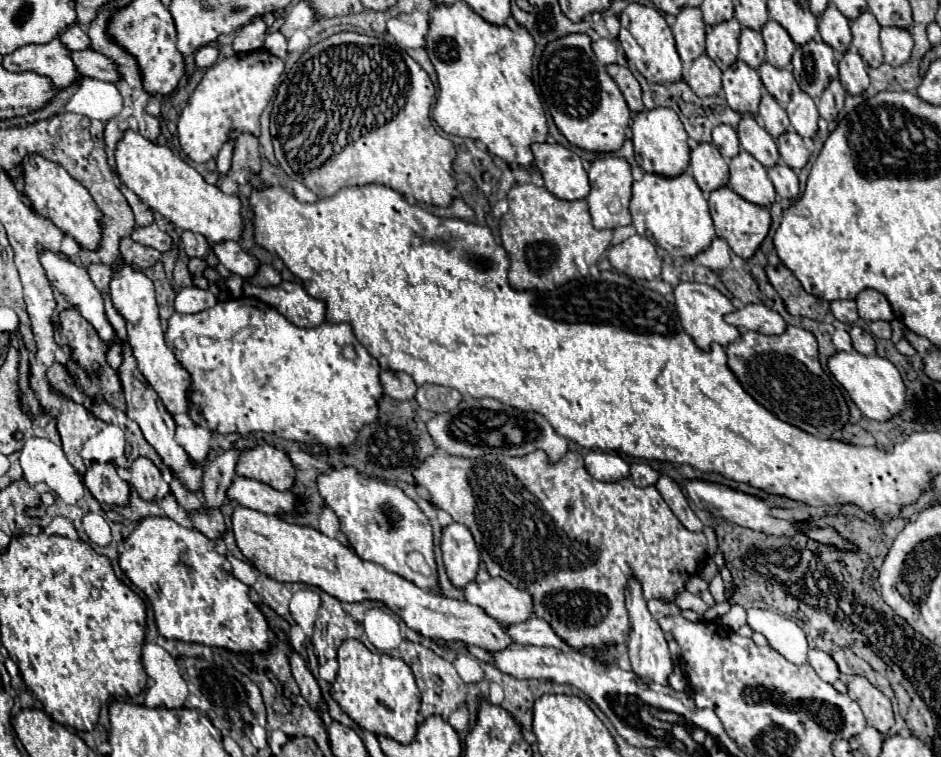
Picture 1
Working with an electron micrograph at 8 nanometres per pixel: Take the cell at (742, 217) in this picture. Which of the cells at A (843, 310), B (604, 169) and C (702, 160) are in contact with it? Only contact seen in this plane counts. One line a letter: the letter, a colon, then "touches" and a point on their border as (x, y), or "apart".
A: apart
B: apart
C: touches (716, 188)

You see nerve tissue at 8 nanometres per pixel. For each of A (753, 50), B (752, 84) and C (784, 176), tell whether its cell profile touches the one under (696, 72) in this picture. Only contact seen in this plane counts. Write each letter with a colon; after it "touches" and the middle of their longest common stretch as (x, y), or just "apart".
A: apart
B: touches (721, 82)
C: apart

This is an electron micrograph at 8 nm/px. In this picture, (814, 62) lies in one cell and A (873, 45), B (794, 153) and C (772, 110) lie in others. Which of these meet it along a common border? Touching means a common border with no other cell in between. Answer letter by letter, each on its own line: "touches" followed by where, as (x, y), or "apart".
A: apart
B: apart
C: apart

